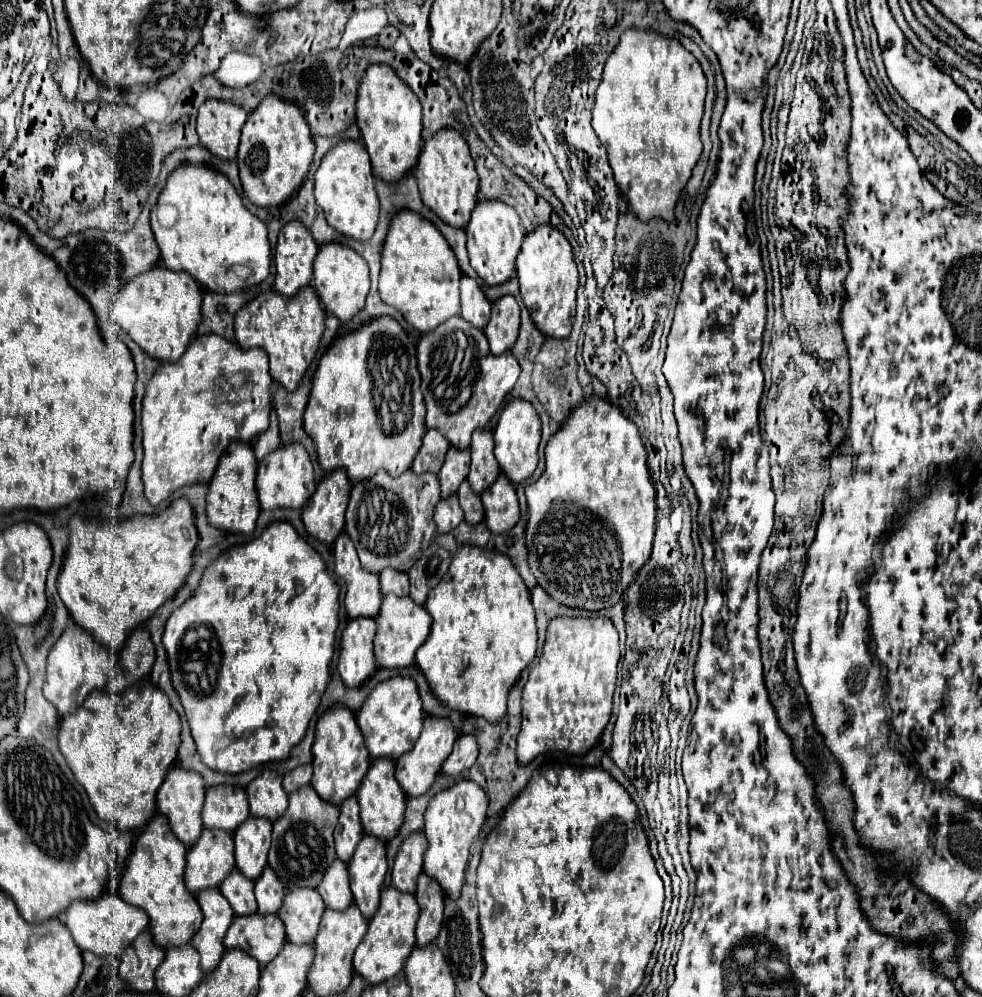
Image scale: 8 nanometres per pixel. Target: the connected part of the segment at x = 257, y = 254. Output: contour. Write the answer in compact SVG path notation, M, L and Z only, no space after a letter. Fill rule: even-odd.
M183 164L173 170L159 194L155 208L151 210L151 228L161 248L163 264L169 270L185 270L211 292L233 294L237 290L261 284L269 276L271 246L267 238L267 226L245 208L233 184L217 170L193 164Z

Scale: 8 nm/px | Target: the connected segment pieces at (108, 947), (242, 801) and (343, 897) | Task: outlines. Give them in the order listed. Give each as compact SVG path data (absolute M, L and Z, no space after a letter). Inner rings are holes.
M103 894L97 900L73 902L67 908L65 924L81 950L89 950L97 956L121 956L125 946L131 946L133 938L147 928L149 918L141 908L123 902L119 894Z
M213 786L207 790L205 808L203 808L205 828L219 828L225 832L233 832L245 818L249 818L245 788Z
M335 860L329 870L325 872L323 882L319 884L317 892L323 896L325 904L333 910L345 910L353 904L353 894L349 888L349 872L347 864L341 860Z

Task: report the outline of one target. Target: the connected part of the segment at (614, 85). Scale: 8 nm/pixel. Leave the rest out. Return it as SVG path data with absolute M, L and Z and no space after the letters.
M625 30L613 54L609 54L601 86L597 88L593 108L593 130L607 148L607 160L613 168L615 182L625 194L631 212L647 222L649 218L673 220L675 204L691 178L701 156L701 118L705 104L705 74L691 52L679 40L659 36L651 30Z

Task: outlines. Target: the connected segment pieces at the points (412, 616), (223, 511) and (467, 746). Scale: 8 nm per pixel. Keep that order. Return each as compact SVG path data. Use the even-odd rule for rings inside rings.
M387 594L383 598L381 614L377 616L377 636L375 636L375 660L381 668L407 668L415 662L417 648L427 640L431 632L431 616L429 612L415 604L409 596L401 598L395 594Z
M233 442L221 456L215 476L209 482L207 518L211 526L225 532L241 532L241 534L251 534L255 530L255 522L259 516L255 476L257 476L257 458L253 446L249 442Z
M473 734L467 736L459 736L455 742L453 752L449 754L449 758L443 762L443 774L461 774L465 770L469 770L479 754L479 746L477 746L477 738Z

